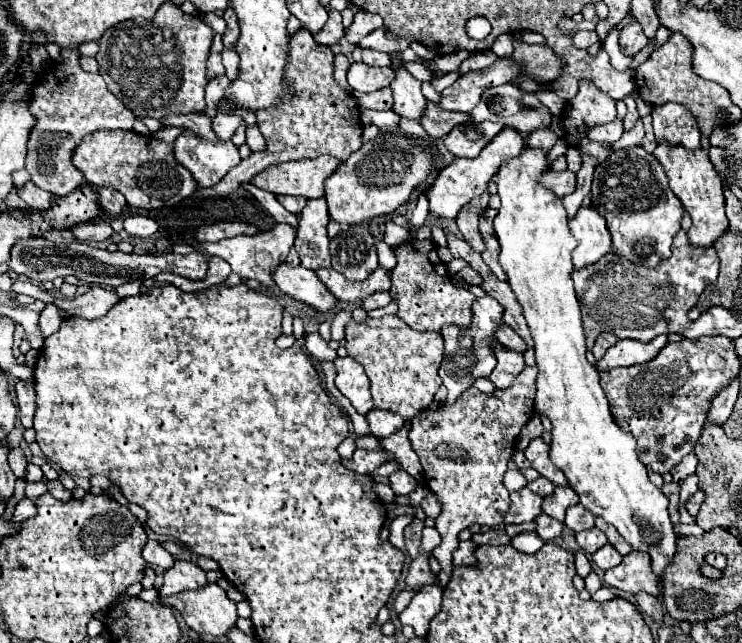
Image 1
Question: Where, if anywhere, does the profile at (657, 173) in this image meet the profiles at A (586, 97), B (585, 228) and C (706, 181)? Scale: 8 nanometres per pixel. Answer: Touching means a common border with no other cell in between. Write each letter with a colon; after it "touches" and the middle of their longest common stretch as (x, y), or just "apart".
A: touches (605, 157)
B: touches (605, 224)
C: touches (668, 181)

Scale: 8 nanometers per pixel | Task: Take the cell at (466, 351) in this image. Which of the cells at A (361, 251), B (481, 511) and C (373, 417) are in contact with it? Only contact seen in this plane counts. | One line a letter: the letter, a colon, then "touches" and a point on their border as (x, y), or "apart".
A: apart
B: touches (458, 396)
C: apart

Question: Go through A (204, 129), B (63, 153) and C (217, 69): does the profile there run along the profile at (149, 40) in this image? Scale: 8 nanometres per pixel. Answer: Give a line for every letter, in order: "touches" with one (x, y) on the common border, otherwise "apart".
A: touches (180, 113)
B: touches (116, 96)
C: touches (207, 58)

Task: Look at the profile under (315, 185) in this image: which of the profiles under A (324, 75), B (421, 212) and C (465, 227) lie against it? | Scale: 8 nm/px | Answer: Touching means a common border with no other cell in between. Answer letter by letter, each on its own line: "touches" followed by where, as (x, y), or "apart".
A: touches (296, 160)
B: apart
C: apart

